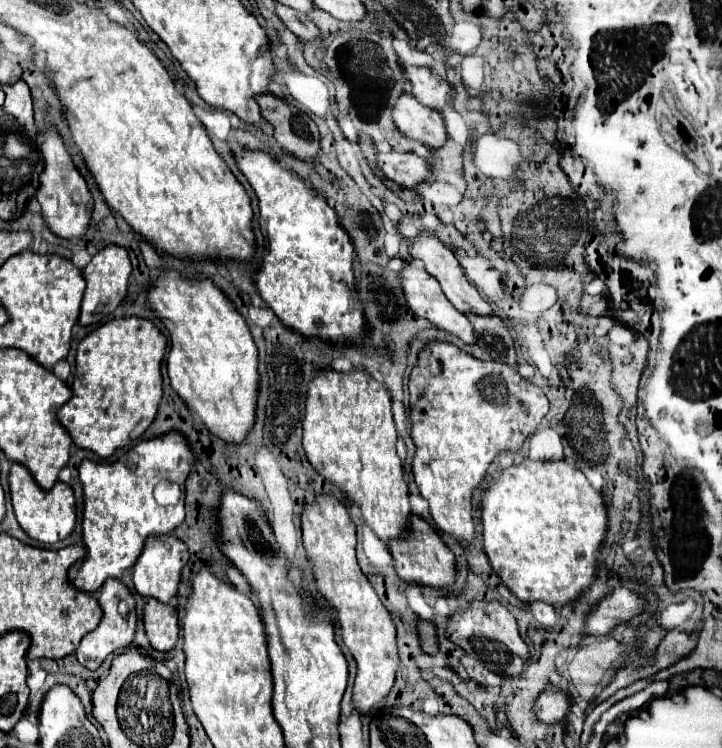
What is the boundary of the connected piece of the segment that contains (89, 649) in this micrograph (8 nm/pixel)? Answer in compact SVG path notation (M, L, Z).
M107 579L97 593L97 601L99 601L99 607L103 611L101 623L97 625L97 629L93 629L91 633L87 633L83 637L83 641L79 643L79 647L75 651L77 661L91 671L95 671L105 661L105 657L111 655L113 651L127 647L133 641L133 635L137 629L137 613L135 613L133 595L119 579Z

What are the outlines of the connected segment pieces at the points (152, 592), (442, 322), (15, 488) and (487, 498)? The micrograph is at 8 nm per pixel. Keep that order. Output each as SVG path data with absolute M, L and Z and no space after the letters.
M149 535L145 539L143 551L133 565L133 589L141 597L153 597L161 603L169 603L177 595L177 585L181 579L181 569L189 561L189 551L183 541L179 541L175 535Z
M407 261L405 267L399 271L399 275L401 275L401 289L405 295L405 303L411 311L415 311L415 315L421 315L421 317L429 319L433 325L437 325L439 329L457 335L463 343L469 343L469 345L475 343L475 331L473 331L469 319L461 311L457 311L449 303L449 299L445 299L441 285L425 271L425 265L421 261Z
M13 463L9 473L9 491L11 491L11 503L13 503L17 523L31 539L45 545L53 545L57 541L63 541L73 531L77 521L75 495L67 483L57 481L55 487L51 487L49 491L43 491L41 487L37 487L35 479L23 465Z
M523 461L523 463L515 463L507 469L501 471L499 479L495 479L489 489L485 491L483 499L481 499L481 525L483 525L483 551L487 553L489 557L489 563L493 567L493 571L499 575L499 579L509 587L509 591L513 595L517 595L523 603L529 603L529 601L545 601L545 603L559 603L559 605L565 605L565 603L571 603L575 601L583 589L589 587L589 583L595 579L595 567L597 567L597 559L595 559L595 553L599 551L603 539L605 539L605 531L607 531L607 509L605 509L605 503L603 503L603 497L599 491L595 491L587 477L573 465L565 463L565 461Z

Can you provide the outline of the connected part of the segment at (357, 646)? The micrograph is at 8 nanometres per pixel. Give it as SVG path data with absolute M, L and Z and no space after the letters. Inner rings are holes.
M317 495L315 503L305 503L303 505L301 527L303 527L303 545L307 549L307 557L313 565L317 587L325 595L325 599L329 601L331 609L335 609L337 619L339 619L339 627L341 627L341 633L343 633L343 641L345 641L345 645L349 647L349 651L353 653L353 657L357 661L357 679L355 679L355 687L353 687L353 705L361 713L367 713L369 709L373 709L373 703L383 703L385 701L387 693L391 691L391 687L395 683L395 671L399 667L399 655L397 655L397 631L395 631L393 619L391 619L389 611L383 607L383 603L379 601L379 597L373 591L367 577L363 575L363 571L357 565L357 557L355 557L355 523L351 521L345 505L339 499L335 499L333 495Z

